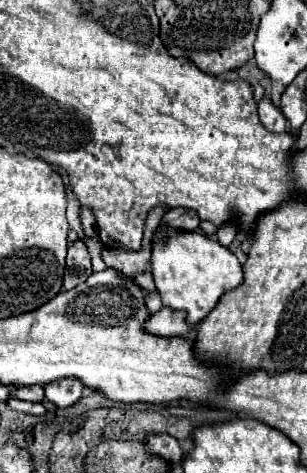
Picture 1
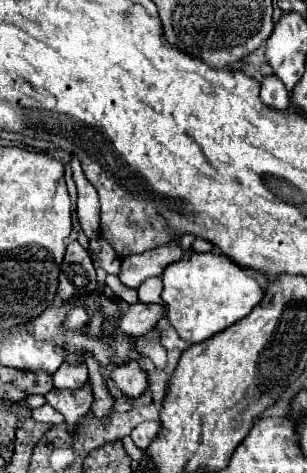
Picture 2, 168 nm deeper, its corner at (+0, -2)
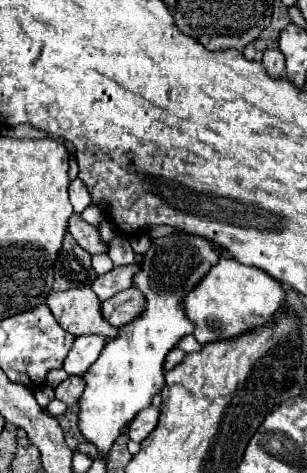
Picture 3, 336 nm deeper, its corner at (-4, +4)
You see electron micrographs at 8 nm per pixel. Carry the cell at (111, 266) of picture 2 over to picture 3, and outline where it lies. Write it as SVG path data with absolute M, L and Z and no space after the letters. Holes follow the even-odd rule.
M76 212L68 220L68 232L78 240L80 246L84 246L90 254L102 254L108 252L108 246L104 246L98 238L98 230L90 224L86 224Z

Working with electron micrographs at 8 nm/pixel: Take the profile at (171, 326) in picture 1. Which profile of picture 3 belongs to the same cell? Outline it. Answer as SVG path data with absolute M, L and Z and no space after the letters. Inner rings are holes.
M134 286L114 294L112 298L100 304L104 320L116 328L120 328L120 324L128 324L128 320L134 320L142 310L144 310L144 296Z

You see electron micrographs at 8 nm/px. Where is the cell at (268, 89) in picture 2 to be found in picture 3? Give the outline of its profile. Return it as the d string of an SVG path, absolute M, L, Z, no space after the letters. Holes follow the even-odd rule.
M266 48L262 62L264 62L264 66L266 66L266 70L268 70L270 76L282 76L284 74L286 66L284 66L284 54L280 50Z

